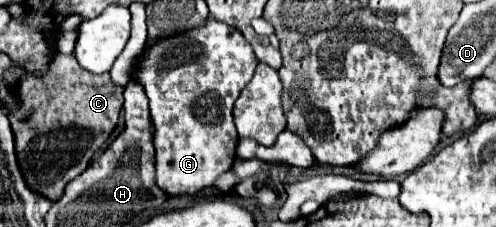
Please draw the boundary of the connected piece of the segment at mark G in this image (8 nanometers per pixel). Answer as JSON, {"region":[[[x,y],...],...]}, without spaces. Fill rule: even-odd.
{"region":[[[209,18],[201,28],[193,28],[181,36],[157,42],[143,52],[141,60],[137,60],[133,76],[145,86],[151,106],[157,184],[169,196],[195,196],[201,190],[213,186],[217,176],[233,168],[235,146],[239,140],[237,128],[233,124],[233,104],[247,82],[253,78],[255,66],[257,58],[241,32],[213,18]]]}

